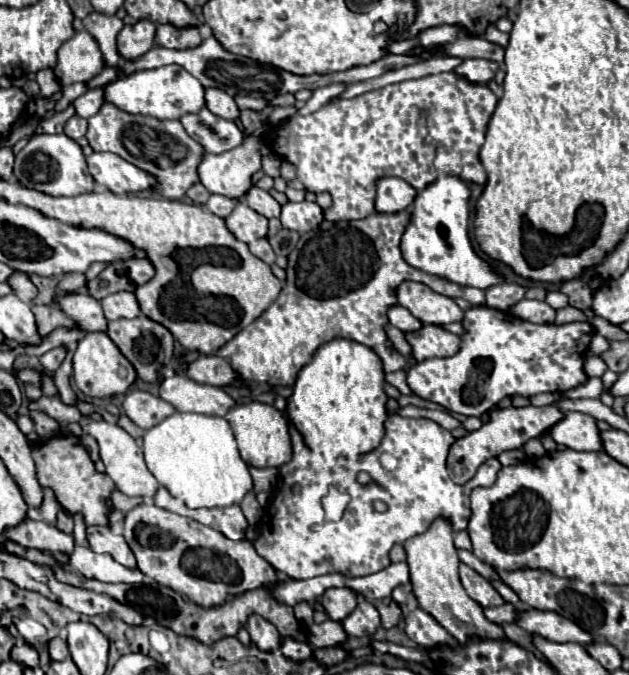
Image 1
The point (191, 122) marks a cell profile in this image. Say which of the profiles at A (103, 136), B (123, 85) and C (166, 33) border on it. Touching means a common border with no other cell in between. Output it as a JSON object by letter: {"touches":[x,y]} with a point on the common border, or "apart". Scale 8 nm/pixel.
{"A":{"touches":[191,136]},"B":{"touches":[192,113]},"C":"apart"}

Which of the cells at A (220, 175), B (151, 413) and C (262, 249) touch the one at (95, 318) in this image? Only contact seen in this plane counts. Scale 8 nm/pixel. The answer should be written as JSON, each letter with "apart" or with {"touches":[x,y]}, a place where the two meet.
{"A":"apart","B":"apart","C":"apart"}

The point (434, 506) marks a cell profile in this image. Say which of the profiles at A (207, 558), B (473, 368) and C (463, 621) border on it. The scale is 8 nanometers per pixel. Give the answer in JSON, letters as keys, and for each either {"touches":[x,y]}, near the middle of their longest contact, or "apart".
{"A":{"touches":[263,557]},"B":"apart","C":{"touches":[429,526]}}

